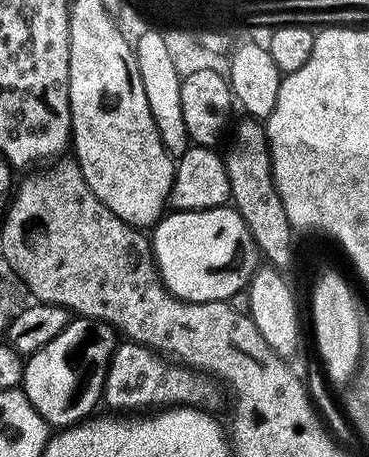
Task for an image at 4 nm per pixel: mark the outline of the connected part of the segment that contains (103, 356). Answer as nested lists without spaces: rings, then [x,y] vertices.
[[[74,317],[53,340],[43,344],[43,348],[39,348],[24,359],[25,371],[21,376],[20,389],[24,390],[27,400],[31,402],[31,408],[39,412],[39,416],[50,428],[76,426],[78,422],[88,419],[94,413],[93,405],[102,399],[105,373],[118,345],[119,338],[113,327],[105,322]]]

